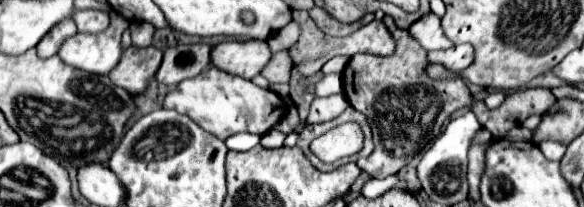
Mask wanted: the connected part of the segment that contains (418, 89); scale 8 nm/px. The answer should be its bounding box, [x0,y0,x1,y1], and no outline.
[342,16,486,178]

